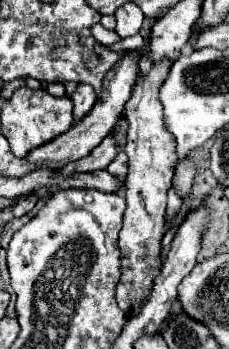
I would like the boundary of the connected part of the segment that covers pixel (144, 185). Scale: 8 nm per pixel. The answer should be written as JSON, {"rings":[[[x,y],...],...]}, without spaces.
{"rings":[[[160,61],[152,65],[146,77],[138,81],[132,89],[132,97],[126,103],[124,117],[128,119],[126,131],[126,149],[128,155],[128,175],[126,175],[126,213],[124,227],[120,231],[118,247],[122,251],[122,279],[116,287],[118,307],[128,313],[128,317],[138,315],[142,301],[150,295],[154,277],[160,273],[160,239],[164,229],[166,215],[166,191],[172,185],[174,163],[176,163],[176,141],[164,129],[162,105],[158,101],[158,89],[166,79],[172,61]]]}

